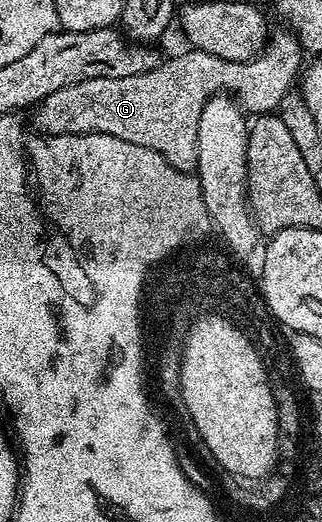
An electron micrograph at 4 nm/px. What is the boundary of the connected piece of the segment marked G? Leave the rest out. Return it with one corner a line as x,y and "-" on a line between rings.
289,34
277,35
267,42
257,59
247,63
224,61
224,57
212,57
212,53
186,49
183,55
163,58
157,67
148,69
148,73
136,73
132,77
96,77
92,81
68,85
37,104
33,126
43,135
104,133
120,137
120,141
132,141
132,145
144,145
144,149
160,153
164,161
178,171
193,172
198,166
198,118
213,95
229,93
247,116
257,117
277,112
280,101
284,101
286,94
295,86
296,76
303,66
304,48
297,38

